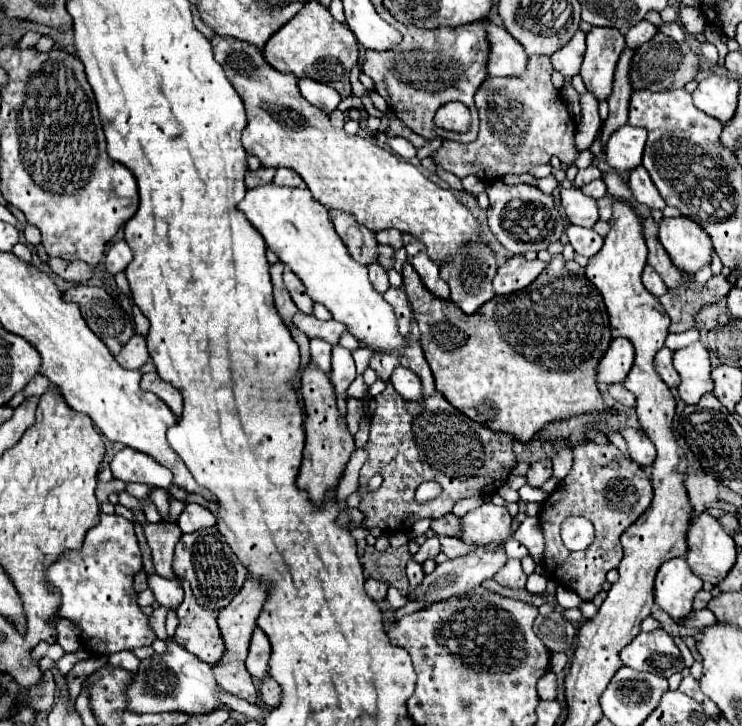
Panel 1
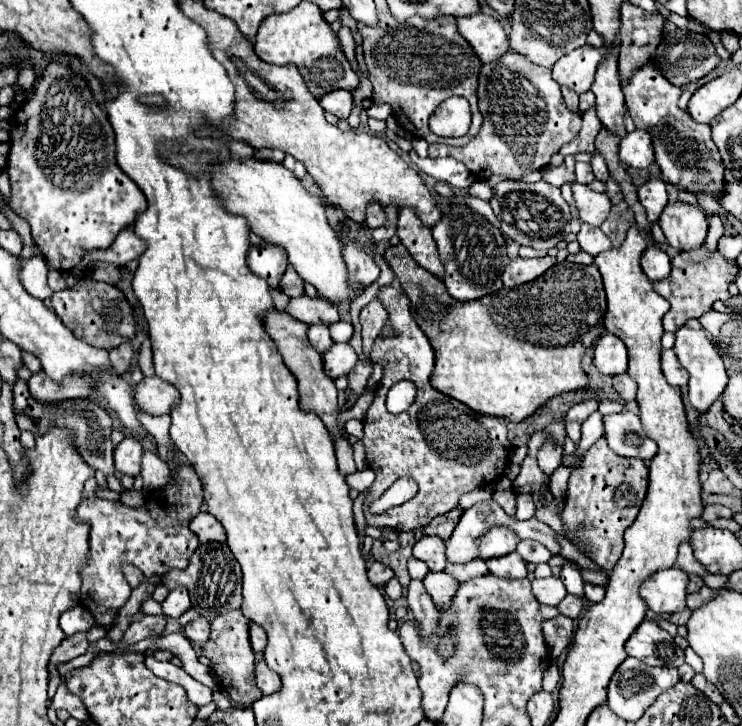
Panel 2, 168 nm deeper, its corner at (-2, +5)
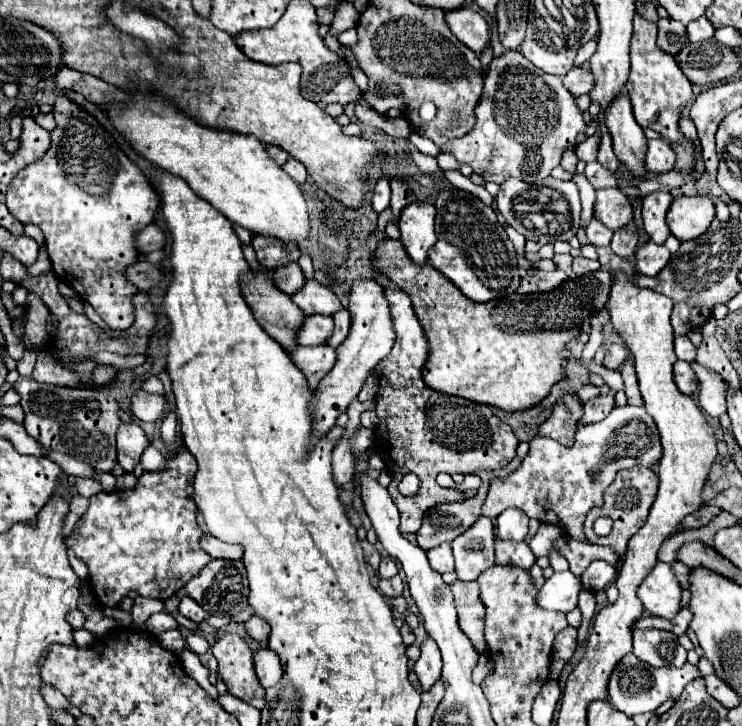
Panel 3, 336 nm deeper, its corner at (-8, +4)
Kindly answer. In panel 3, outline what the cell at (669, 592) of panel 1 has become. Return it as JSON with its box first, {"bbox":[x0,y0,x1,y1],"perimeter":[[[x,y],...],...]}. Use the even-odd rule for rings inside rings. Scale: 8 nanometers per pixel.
{"bbox":[638,563,680,619],"perimeter":[[[658,563],[638,589],[644,609],[656,617],[674,619],[680,611],[680,585],[668,563]]]}

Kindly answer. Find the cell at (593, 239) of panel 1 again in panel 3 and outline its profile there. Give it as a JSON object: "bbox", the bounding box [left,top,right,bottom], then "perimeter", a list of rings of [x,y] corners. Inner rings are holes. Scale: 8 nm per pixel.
{"bbox":[586,219,612,247],"perimeter":[[[592,219],[590,225],[586,227],[586,237],[588,237],[588,241],[590,241],[592,245],[596,245],[596,247],[600,247],[600,245],[610,245],[612,231],[610,231],[604,223],[600,223],[598,219]]]}

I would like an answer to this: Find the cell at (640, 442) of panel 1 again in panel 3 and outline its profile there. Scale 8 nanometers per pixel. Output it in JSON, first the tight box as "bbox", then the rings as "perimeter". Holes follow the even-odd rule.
{"bbox":[482,405,662,543],"perimeter":[[[642,405],[614,407],[602,421],[580,425],[576,431],[576,443],[572,447],[564,447],[552,439],[534,437],[520,467],[508,477],[496,477],[490,481],[482,513],[496,519],[504,509],[518,507],[528,513],[528,517],[556,525],[562,535],[588,543],[582,531],[584,519],[590,509],[602,505],[602,493],[606,485],[614,481],[616,473],[622,469],[632,469],[634,465],[652,467],[660,461],[660,457],[662,445],[658,427],[646,409]]]}

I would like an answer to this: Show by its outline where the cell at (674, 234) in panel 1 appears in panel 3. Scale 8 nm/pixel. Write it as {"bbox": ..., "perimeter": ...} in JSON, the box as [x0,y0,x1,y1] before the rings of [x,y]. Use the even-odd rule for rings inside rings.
{"bbox":[668,195,716,241],"perimeter":[[[706,195],[678,197],[668,211],[668,227],[678,241],[690,241],[700,237],[716,217],[714,203]]]}

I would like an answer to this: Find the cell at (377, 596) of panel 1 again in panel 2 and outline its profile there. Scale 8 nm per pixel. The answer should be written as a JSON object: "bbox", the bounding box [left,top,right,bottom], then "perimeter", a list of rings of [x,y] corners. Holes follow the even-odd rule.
{"bbox":[368,562,394,588],"perimeter":[[[374,562],[370,568],[368,568],[368,580],[374,584],[374,586],[378,586],[378,588],[382,588],[388,580],[392,580],[394,578],[394,572],[388,568],[388,566],[384,566],[384,564],[380,564],[380,562]]]}

